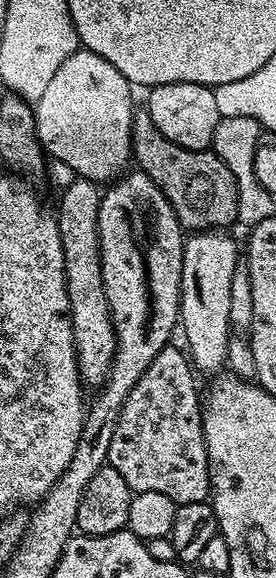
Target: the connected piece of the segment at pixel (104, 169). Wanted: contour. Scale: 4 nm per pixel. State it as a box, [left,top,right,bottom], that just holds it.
[34,48,133,183]

